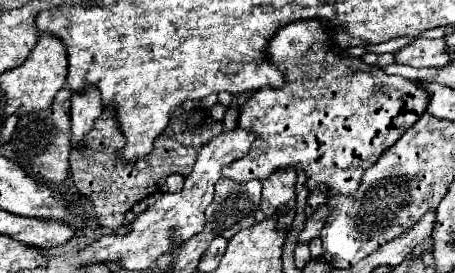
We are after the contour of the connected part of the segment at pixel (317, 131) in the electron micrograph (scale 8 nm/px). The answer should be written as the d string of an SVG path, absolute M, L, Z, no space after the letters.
M317 20L283 26L269 40L265 58L285 74L285 86L279 90L261 88L239 110L237 128L255 132L257 140L253 142L249 154L227 164L221 176L241 184L247 180L263 182L271 176L271 172L275 172L275 168L297 168L305 172L305 188L309 190L325 184L327 198L335 194L353 194L363 172L373 166L381 152L387 150L415 120L419 120L427 106L427 94L417 82L401 76L387 76L381 68L363 64L351 56L339 56L339 52L331 48L329 30Z

